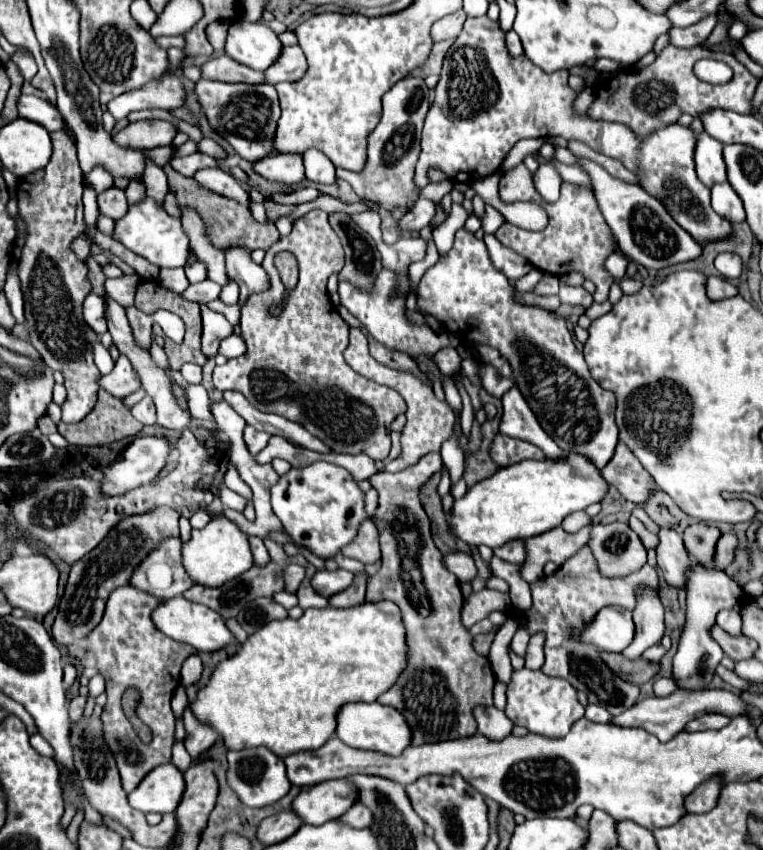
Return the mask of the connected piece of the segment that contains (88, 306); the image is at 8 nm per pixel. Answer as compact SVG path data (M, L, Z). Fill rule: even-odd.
M89 294L83 302L83 320L85 324L95 330L95 334L103 334L107 330L105 318L103 318L103 296Z

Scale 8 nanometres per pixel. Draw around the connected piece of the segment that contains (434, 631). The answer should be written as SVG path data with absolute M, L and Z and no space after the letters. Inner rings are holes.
M425 454L415 468L397 474L379 472L371 476L373 488L379 492L379 508L375 526L381 536L381 570L369 578L365 602L393 600L401 608L407 644L407 666L395 684L377 700L397 708L411 732L411 744L429 744L471 736L477 722L471 710L479 704L493 704L495 674L485 656L479 656L471 640L473 636L461 624L463 594L459 580L447 570L443 554L435 548L429 530L429 518L421 506L419 490L437 470L441 470L441 454Z

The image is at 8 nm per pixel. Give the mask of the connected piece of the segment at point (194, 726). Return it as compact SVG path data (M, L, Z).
M185 710L185 714L183 714L183 724L185 724L185 732L187 732L187 736L183 740L185 748L191 754L191 758L197 760L217 742L219 736L215 736L213 730L207 730L207 726L199 726L199 722L195 722L195 716L189 710Z

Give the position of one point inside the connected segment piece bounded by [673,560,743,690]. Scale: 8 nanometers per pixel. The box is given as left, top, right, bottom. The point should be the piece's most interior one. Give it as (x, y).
(709, 591)

